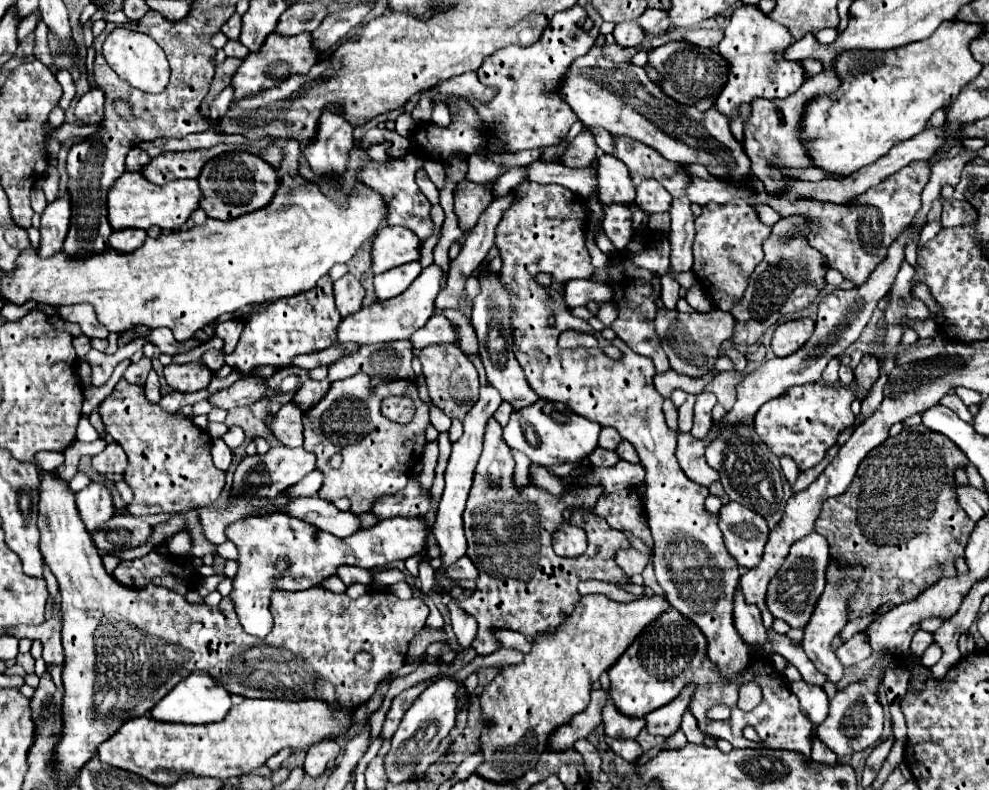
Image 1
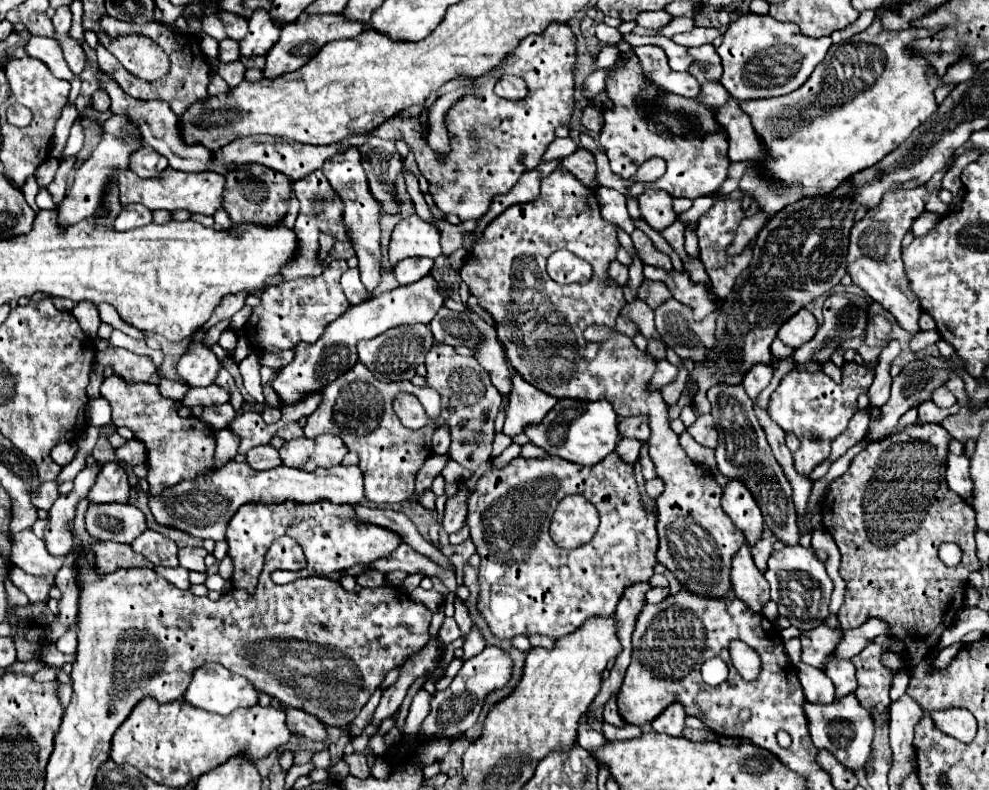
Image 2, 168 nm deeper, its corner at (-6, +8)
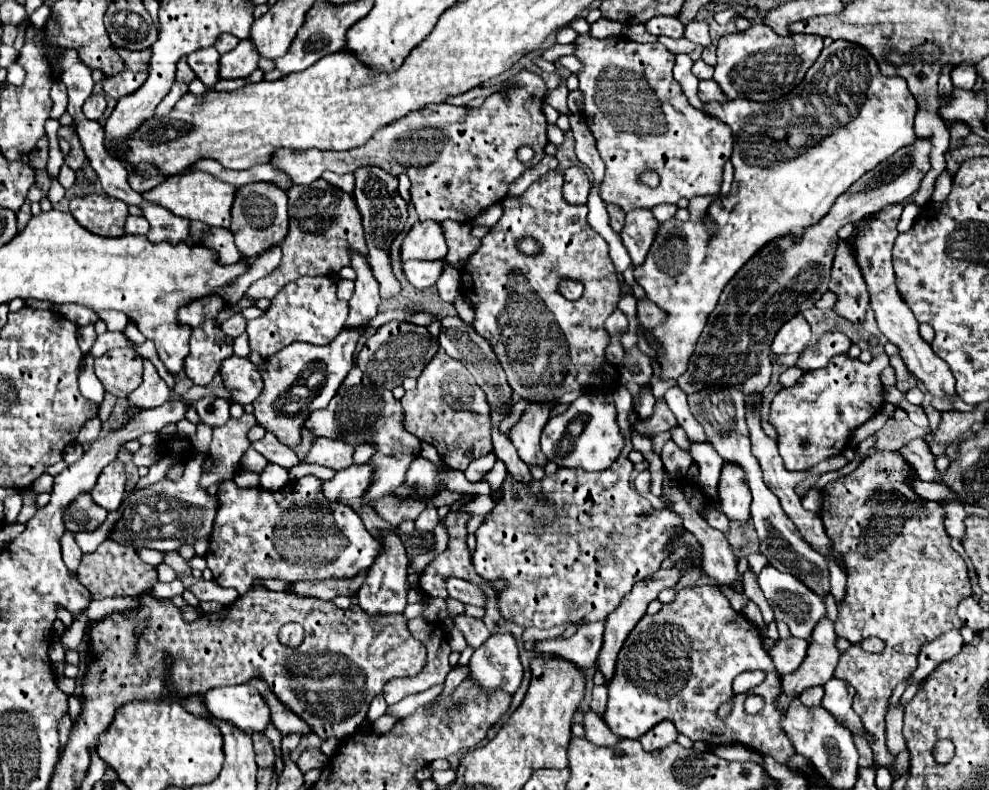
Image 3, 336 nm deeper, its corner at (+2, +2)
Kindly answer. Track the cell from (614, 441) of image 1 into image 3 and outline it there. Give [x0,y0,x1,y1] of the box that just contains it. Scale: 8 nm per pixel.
[635,399,677,435]

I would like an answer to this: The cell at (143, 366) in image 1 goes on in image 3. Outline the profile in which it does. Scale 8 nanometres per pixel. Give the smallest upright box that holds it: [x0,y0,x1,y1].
[95,349,143,397]

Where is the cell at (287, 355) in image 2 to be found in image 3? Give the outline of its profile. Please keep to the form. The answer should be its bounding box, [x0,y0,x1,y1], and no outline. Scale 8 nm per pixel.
[219,355,263,403]

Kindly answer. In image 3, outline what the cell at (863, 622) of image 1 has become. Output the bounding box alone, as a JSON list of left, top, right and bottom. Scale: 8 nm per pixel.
[767,637,809,675]

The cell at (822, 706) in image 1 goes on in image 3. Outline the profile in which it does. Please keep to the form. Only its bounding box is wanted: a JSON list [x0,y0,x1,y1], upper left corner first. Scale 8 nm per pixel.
[801,687,823,707]

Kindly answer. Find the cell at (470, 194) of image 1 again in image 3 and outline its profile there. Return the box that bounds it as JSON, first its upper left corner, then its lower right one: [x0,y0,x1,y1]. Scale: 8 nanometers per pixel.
[271,71,547,223]

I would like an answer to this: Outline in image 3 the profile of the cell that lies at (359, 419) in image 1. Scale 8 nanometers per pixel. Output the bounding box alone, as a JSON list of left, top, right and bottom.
[305,367,421,501]

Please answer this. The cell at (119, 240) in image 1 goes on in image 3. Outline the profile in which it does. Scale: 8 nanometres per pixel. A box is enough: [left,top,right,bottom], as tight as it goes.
[125,217,149,235]

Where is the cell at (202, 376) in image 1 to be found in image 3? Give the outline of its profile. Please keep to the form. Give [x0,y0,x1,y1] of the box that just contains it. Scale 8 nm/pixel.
[177,295,233,385]

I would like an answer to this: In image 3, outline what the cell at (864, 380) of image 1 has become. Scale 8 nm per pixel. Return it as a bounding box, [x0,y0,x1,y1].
[829,237,869,323]

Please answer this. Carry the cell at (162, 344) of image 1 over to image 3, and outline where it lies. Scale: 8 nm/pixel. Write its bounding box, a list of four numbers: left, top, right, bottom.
[249,179,367,299]

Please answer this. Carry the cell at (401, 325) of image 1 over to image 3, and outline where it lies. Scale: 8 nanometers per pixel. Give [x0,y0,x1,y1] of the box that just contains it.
[253,329,365,449]

